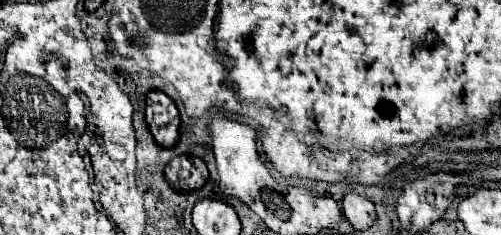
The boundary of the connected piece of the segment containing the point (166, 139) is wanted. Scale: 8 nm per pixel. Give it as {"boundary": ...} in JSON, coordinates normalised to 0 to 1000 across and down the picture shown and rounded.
{"boundary":[[[321,387],[293,404],[293,532],[317,626],[345,626],[357,591],[357,472]]]}

